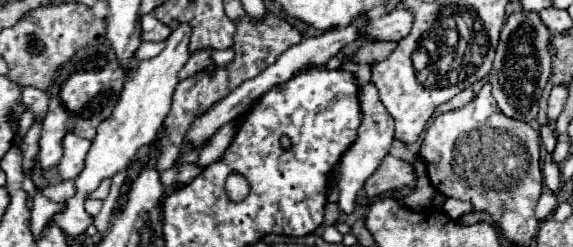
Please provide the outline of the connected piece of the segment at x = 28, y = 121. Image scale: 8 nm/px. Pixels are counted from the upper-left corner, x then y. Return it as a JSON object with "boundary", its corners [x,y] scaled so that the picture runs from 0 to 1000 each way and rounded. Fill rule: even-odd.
{"boundary":[[[45,441],[42,449],[42,466],[38,466],[38,482],[35,482],[35,514],[31,514],[31,563],[28,563],[28,595],[35,595],[38,587],[38,563],[42,563],[42,538],[49,538],[49,522],[56,514],[56,490],[59,490],[59,474],[56,474],[56,457]]]}

